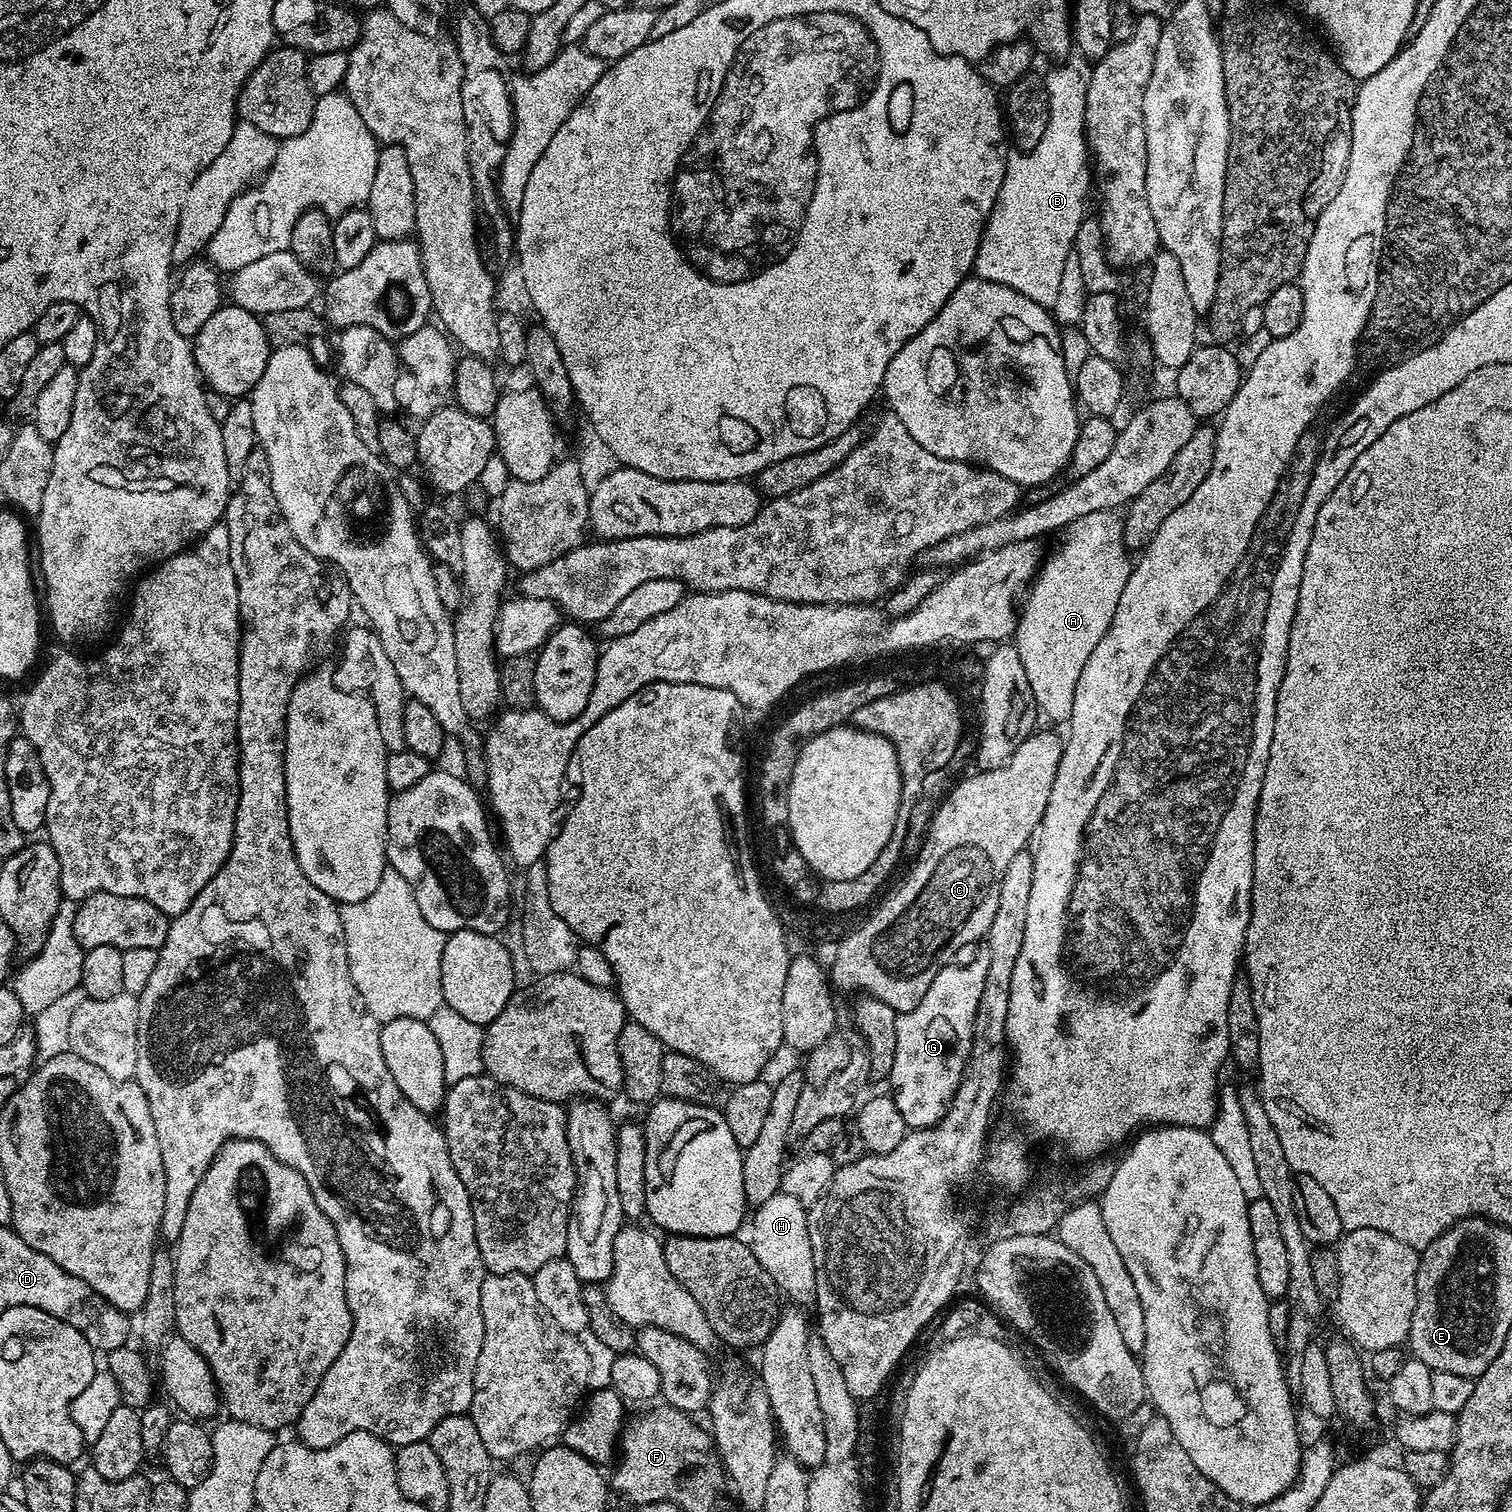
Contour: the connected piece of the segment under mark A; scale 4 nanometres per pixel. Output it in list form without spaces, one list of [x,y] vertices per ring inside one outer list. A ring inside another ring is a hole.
[[[1119,511],[1079,517],[1062,537],[1060,549],[1043,561],[1023,597],[1014,647],[1022,658],[1037,709],[1052,720],[1067,721],[1082,666],[1086,666],[1086,658],[1094,654],[1094,646],[1107,634],[1134,564],[1131,559],[1128,561],[1130,550],[1124,544],[1124,522]]]

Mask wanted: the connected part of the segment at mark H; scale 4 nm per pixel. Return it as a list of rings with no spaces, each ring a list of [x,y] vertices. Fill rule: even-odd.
[[[785,1192],[764,1202],[755,1209],[752,1222],[750,1243],[752,1252],[763,1268],[775,1282],[777,1289],[800,1306],[813,1305],[816,1300],[816,1267],[814,1266],[813,1247],[810,1246],[807,1207]]]

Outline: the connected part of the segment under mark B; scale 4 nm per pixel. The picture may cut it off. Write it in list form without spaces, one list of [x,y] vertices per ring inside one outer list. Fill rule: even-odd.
[[[1077,57],[1076,60],[1063,61],[1059,63],[1062,65],[1045,71],[1043,77],[1049,107],[1046,131],[1034,150],[1025,153],[1014,150],[1009,153],[1002,186],[999,187],[998,198],[984,224],[983,236],[973,264],[973,273],[977,279],[1010,286],[1049,310],[1053,309],[1056,302],[1066,258],[1074,250],[1074,240],[1084,220],[1086,196],[1090,178],[1092,179],[1084,131],[1087,83],[1092,68],[1083,57]]]

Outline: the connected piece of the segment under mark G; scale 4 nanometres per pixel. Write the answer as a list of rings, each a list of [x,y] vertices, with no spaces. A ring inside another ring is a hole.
[[[980,946],[976,950],[965,964],[947,964],[934,978],[934,982],[930,982],[930,990],[922,994],[922,1002],[918,1002],[914,1010],[901,1012],[896,1017],[898,1042],[894,1050],[894,1066],[890,1077],[890,1098],[898,1106],[909,1129],[932,1128],[943,1119],[952,1107],[952,1099],[964,1077],[964,1068],[972,1053],[974,1018],[978,1014],[978,1002],[982,998],[982,988],[986,986],[986,970],[990,966],[987,947]]]

